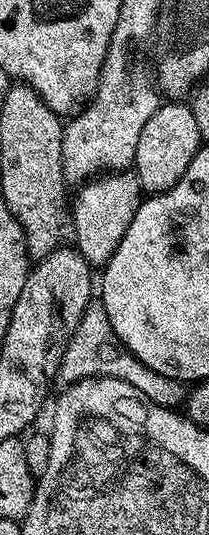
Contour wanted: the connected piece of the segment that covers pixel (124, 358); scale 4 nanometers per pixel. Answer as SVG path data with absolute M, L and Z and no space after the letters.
M92 303L85 311L85 315L81 319L81 323L77 325L75 330L70 334L71 337L67 341L67 346L63 349L63 358L58 358L57 373L59 369L60 386L66 387L77 383L81 379L89 379L90 377L112 377L113 379L121 379L125 383L129 383L129 387L137 387L137 391L141 391L141 395L148 397L153 403L175 407L184 400L185 389L180 382L169 379L165 375L157 375L157 371L153 371L149 367L145 367L145 363L141 363L132 355L127 348L117 339L117 335L113 331L113 327L109 323L109 315L105 315L102 304Z

